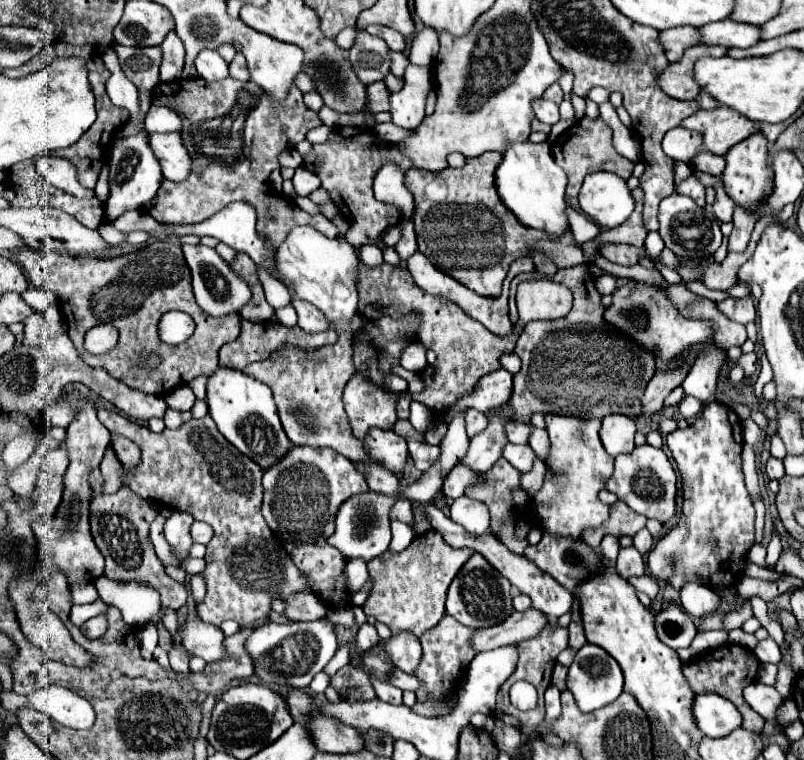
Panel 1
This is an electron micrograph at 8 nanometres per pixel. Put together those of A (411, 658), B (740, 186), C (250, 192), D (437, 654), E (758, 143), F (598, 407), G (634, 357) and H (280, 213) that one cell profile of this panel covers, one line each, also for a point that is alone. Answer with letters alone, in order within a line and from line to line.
A
B E
C H
D
F G

